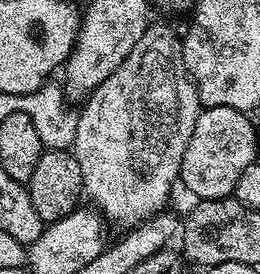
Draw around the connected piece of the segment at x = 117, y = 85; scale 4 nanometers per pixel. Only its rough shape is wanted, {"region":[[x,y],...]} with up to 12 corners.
{"region":[[148,24],[78,110],[86,200],[123,231],[164,212],[201,108]]}

